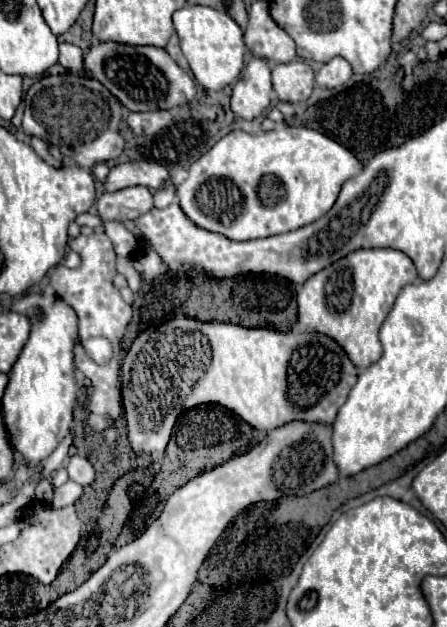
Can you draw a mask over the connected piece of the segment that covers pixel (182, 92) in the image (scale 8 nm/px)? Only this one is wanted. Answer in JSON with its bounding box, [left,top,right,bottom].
[84,40,196,112]

